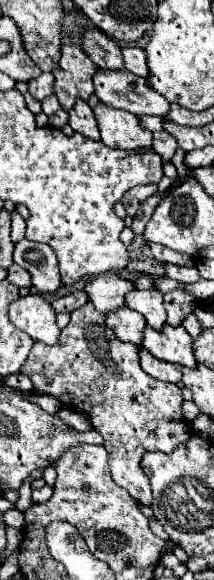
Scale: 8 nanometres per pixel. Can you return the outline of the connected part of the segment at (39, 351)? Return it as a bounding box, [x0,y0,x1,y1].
[20,303,192,505]

